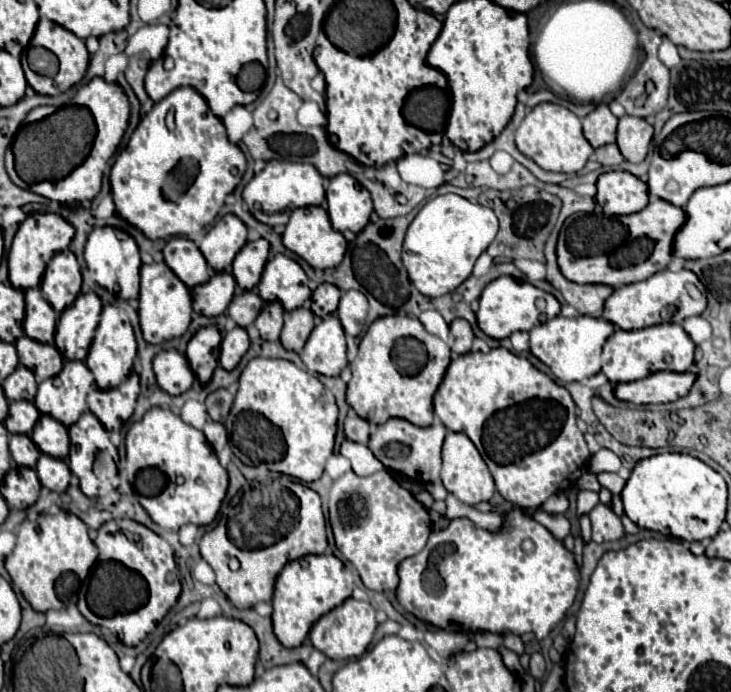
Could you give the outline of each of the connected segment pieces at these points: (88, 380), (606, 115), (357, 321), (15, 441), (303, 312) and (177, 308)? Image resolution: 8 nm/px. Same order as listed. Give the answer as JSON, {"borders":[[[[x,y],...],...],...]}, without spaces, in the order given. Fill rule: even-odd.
{"borders":[[[[67,362],[59,376],[47,378],[39,384],[35,406],[43,408],[43,414],[53,416],[65,426],[71,426],[87,408],[87,392],[93,384],[93,376],[85,362]]],[[[597,104],[593,112],[583,118],[583,134],[593,148],[613,144],[617,132],[617,118],[607,104]]],[[[359,290],[343,292],[339,308],[337,308],[337,316],[345,328],[345,334],[357,336],[361,332],[367,310],[369,310],[369,304],[367,304],[367,298],[363,296],[363,292],[359,292]]],[[[15,434],[9,438],[9,450],[11,450],[13,460],[19,466],[29,466],[29,468],[37,464],[39,454],[41,454],[29,436],[15,436]]],[[[295,308],[295,312],[285,314],[285,326],[281,330],[281,342],[287,350],[301,354],[311,330],[315,326],[315,316],[309,308]]],[[[153,262],[141,266],[141,294],[139,294],[139,324],[143,338],[151,344],[159,344],[169,338],[185,334],[191,322],[191,292],[189,288],[167,268],[165,262]]]]}

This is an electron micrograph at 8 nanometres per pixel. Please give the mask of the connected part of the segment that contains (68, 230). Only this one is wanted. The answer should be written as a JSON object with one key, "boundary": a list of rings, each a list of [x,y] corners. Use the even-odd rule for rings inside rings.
{"boundary":[[[37,212],[29,214],[27,220],[19,226],[13,246],[9,250],[9,280],[15,288],[27,290],[27,288],[37,288],[39,286],[39,276],[43,276],[47,262],[53,258],[53,254],[65,250],[75,236],[75,228],[59,214],[51,212]]]}

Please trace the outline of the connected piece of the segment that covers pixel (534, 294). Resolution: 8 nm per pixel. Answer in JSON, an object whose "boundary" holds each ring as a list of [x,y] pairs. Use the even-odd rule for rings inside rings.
{"boundary":[[[501,276],[501,278],[493,280],[491,284],[487,284],[487,288],[483,290],[483,294],[479,298],[477,322],[479,322],[479,328],[487,336],[503,340],[517,330],[531,330],[533,326],[541,324],[541,314],[545,314],[549,320],[555,318],[559,314],[559,310],[561,310],[559,300],[555,296],[551,296],[549,292],[543,292],[543,290],[535,288],[533,284],[515,280],[511,276]]]}

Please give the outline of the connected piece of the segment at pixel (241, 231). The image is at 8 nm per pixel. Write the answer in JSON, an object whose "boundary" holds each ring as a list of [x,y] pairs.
{"boundary":[[[225,214],[201,240],[199,250],[203,252],[209,266],[223,272],[235,258],[235,254],[247,242],[247,228],[235,214]]]}

